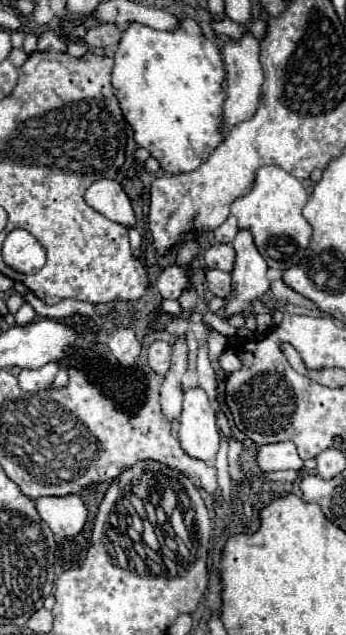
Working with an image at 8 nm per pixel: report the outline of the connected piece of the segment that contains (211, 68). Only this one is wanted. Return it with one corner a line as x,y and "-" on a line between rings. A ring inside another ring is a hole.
182,18
176,30
162,32
132,22
114,54
112,90
118,98
126,122
134,130
138,146
148,148
162,170
180,174
192,172
222,142
218,124
222,122
224,62
220,50
200,30
192,18

